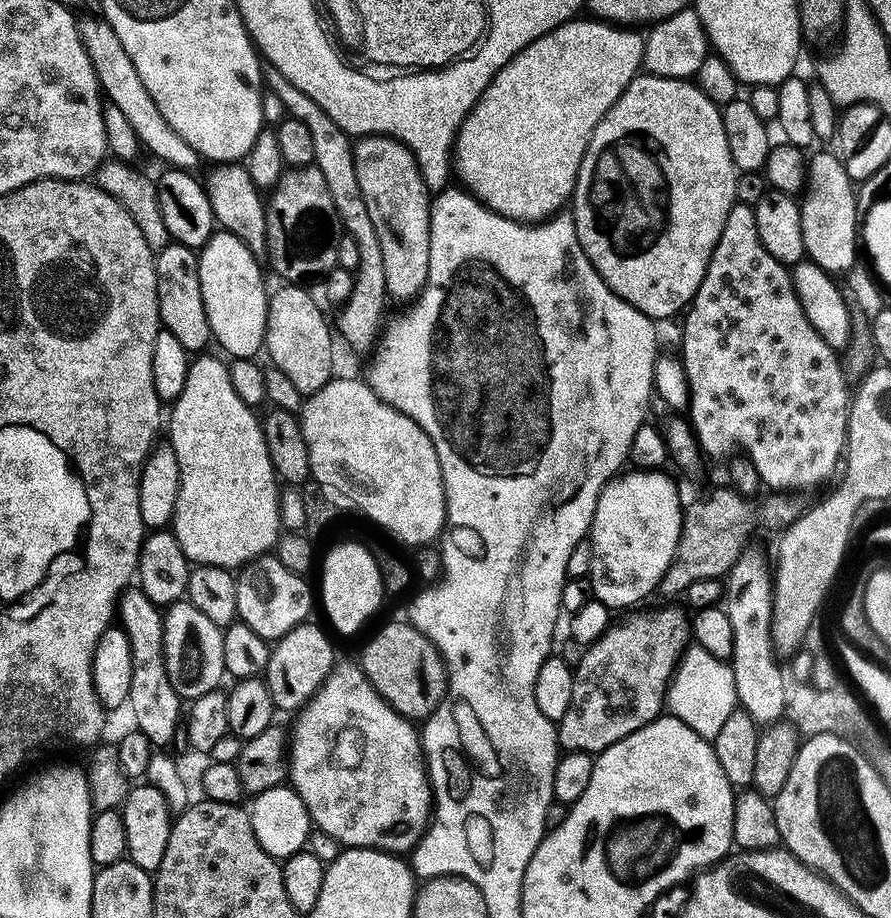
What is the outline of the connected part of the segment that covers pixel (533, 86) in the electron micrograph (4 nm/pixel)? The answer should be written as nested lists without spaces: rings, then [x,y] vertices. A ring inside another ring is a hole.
[[[577,18],[571,20],[568,24],[558,26],[558,30],[554,30],[550,34],[546,34],[546,38],[538,38],[538,42],[534,42],[530,46],[526,46],[526,50],[522,50],[522,54],[518,54],[518,58],[514,58],[514,62],[510,62],[510,66],[506,66],[498,74],[498,78],[494,78],[494,82],[490,82],[490,86],[486,90],[486,94],[482,94],[482,98],[478,102],[478,106],[474,106],[474,110],[466,118],[466,122],[460,128],[460,133],[456,139],[456,151],[454,153],[454,172],[465,189],[485,209],[493,208],[500,217],[508,222],[523,222],[528,226],[536,226],[541,222],[548,222],[555,212],[560,212],[564,208],[564,203],[571,201],[576,195],[576,183],[578,182],[578,174],[582,170],[582,162],[586,158],[586,150],[590,146],[590,138],[594,138],[594,130],[598,130],[598,122],[602,122],[602,118],[606,118],[606,114],[610,114],[610,110],[618,102],[618,98],[622,98],[622,94],[626,94],[626,90],[636,81],[637,76],[641,75],[644,66],[644,42],[645,37],[639,36],[639,31],[633,30],[628,26],[617,26],[614,24],[605,24],[603,20],[595,18]]]

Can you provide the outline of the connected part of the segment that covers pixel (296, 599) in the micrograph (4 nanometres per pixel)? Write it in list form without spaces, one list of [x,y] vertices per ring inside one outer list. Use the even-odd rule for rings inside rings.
[[[275,555],[261,556],[239,569],[236,576],[238,586],[238,620],[267,642],[286,638],[290,630],[299,624],[309,623],[312,612],[312,588],[305,577],[286,570]]]

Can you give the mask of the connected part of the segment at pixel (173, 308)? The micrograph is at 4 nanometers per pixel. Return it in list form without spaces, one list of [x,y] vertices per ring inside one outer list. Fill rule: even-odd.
[[[171,243],[166,250],[156,253],[156,269],[158,270],[158,306],[163,331],[174,334],[182,346],[186,346],[189,354],[204,354],[208,347],[213,347],[212,327],[206,314],[206,298],[202,298],[202,278],[200,277],[200,252],[178,243]]]

